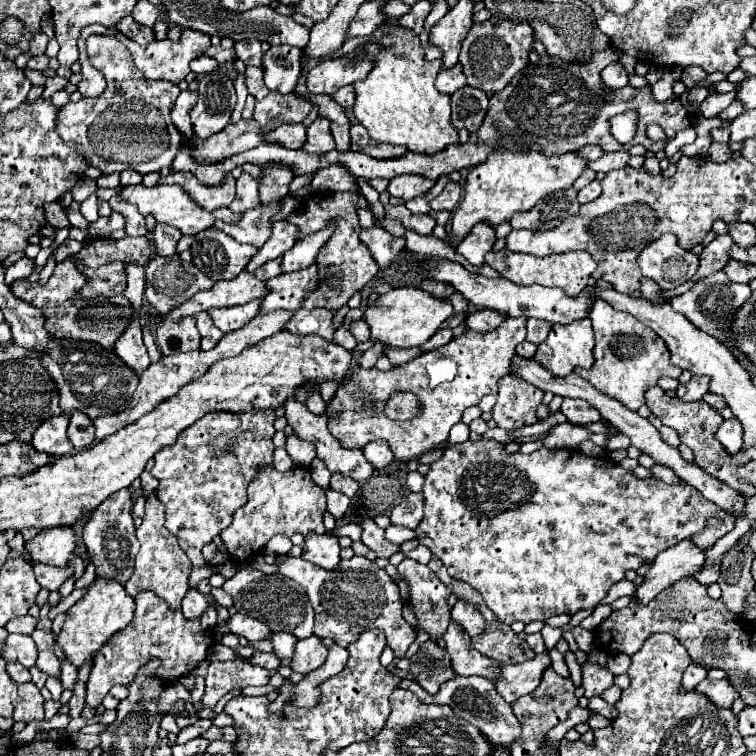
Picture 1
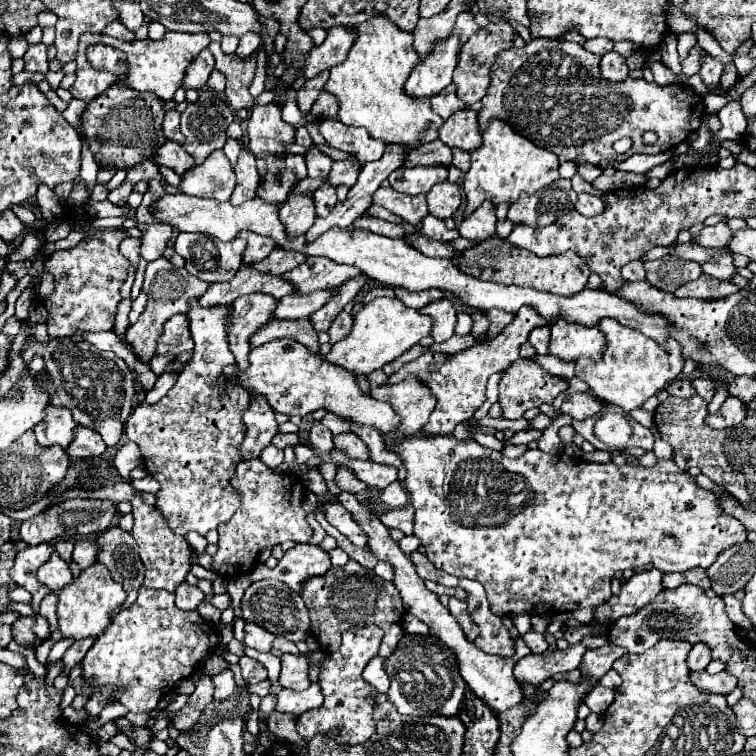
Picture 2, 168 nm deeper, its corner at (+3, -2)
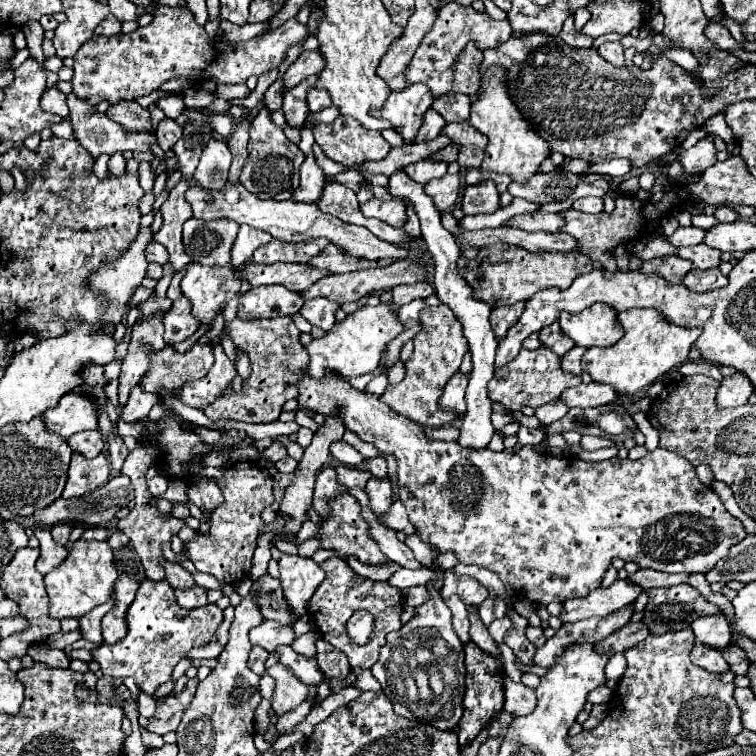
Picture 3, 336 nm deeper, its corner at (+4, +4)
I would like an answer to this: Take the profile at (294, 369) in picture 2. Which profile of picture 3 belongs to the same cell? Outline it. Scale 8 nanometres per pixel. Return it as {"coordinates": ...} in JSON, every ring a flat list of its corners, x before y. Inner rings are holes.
{"coordinates":[[301,371,299,373,299,379,297,379,297,403,301,409,309,409,309,411,315,411,315,413,323,413,325,417,339,417,343,419,345,427,355,431,363,441,367,443,373,443,383,455,393,455,397,459,397,487,399,487,399,499,403,501,403,505,407,507,407,513,409,513,409,519,411,523,415,525,415,533,433,547,433,551,437,553,447,553,447,551,453,551,455,557,459,559,459,563,465,563,465,565,479,565,479,567,487,567,491,571,495,571,499,575,499,579,511,587,515,591,517,597,525,597,533,603,541,603,541,605,549,605,551,601,557,601,557,603,565,603,569,599,575,599,575,597,585,597,589,595,593,589,601,587,601,581,603,581,603,575,605,571,609,569,611,561,615,557,619,559,625,559,625,561,633,561,637,563,641,569,655,569,655,571,667,571,667,573,707,573,715,567,715,563,719,559,723,559,727,553,729,553,729,547,739,543,747,531,743,527,743,523,733,517,721,503,719,495,703,485,697,475,695,475,695,467,685,461,681,455,673,455,661,447,657,447,655,451,649,451,645,457,637,459,637,461,631,461,631,459,619,459,619,457,613,457,609,461,599,461,599,463,589,463,589,461,583,461,583,459,575,459,575,457,555,457,551,453,539,453,535,451,533,445,525,445,521,447,519,451,491,451,489,447,483,447,483,449,471,449,471,447,461,447,459,441,435,441,435,439,429,439,423,431,421,425,417,425,415,421,407,419,405,415,399,415,395,413,389,405,385,405,379,395,371,395,371,393,365,393,365,391,359,391,359,389,353,389,351,383,347,379,343,379,341,375,337,375,335,371,327,371,321,379,313,379,307,371]]}

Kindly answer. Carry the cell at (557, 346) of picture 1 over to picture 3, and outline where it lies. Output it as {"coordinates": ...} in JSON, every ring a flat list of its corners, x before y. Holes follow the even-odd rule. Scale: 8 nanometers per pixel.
{"coordinates":[[595,303,581,313,561,313,561,333,579,347,609,347,615,345,623,331,615,325,617,311,605,303]]}

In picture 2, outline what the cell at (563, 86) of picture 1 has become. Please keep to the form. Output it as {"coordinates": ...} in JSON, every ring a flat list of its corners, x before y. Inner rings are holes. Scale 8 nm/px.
{"coordinates":[[532,39,520,49,504,49,504,53,498,55,490,71,490,87,482,99,482,109,478,113,480,129,486,129,492,119,502,119,538,147,556,153,560,161,600,165,600,161,626,161,636,153,656,155,668,151,686,141,688,135,700,127,704,115,704,101,696,91,688,91,680,85,650,85,644,79,624,79,620,83,612,83,602,77,598,63,600,57,586,51,578,43,562,39],[646,131,654,131,658,135,658,141,652,143,656,149,650,149,650,145,642,141,642,135],[624,135,632,137,634,143,630,151,618,155,612,149,612,143]]}

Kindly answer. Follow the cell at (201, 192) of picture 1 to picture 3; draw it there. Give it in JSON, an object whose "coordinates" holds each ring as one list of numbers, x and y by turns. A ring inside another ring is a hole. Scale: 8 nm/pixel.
{"coordinates":[[211,139,195,171,195,177,193,177,195,185,203,189,215,189,215,191,225,189,229,167,231,167,229,147,221,139]]}

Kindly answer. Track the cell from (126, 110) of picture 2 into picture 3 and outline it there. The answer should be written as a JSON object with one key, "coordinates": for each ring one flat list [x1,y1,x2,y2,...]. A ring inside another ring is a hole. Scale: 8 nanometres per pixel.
{"coordinates":[[117,101,107,109,107,117,115,123,123,125,127,131,135,133,151,133,149,109,141,107,137,101]]}

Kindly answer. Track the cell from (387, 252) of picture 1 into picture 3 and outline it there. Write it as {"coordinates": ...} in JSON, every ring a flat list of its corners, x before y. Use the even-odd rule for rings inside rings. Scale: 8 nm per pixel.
{"coordinates":[[371,199,367,203,361,205,361,213,365,217,377,217,385,223,389,223,391,227,403,227,405,225,405,205,399,199,391,199,391,201,379,201,379,199]]}

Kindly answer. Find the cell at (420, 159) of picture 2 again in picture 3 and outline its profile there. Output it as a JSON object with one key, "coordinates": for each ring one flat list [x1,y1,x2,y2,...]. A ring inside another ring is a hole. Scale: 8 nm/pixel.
{"coordinates":[[449,143,447,147,443,147,443,149,439,149,437,153,433,153,433,155,431,155,431,159,441,159,441,161,445,161,445,163,457,161,457,145]]}

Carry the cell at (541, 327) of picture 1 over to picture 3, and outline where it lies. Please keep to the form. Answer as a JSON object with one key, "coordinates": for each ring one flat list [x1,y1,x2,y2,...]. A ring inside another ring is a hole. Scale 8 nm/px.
{"coordinates":[[551,323,551,325,543,327,543,329,539,331,539,339,541,339,541,345,543,345,543,347,551,349,551,351,553,351,553,353,557,353,559,357,561,357,561,355,565,355,565,353,573,347,573,345,569,345,569,343,567,343,565,335,561,335,561,331,559,331,557,323]]}

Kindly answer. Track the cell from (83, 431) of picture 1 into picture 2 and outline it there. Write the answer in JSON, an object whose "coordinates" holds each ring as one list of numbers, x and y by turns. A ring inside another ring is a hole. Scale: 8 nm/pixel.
{"coordinates":[[78,427,74,441,70,443,70,447,66,449,70,457,76,459,88,459,88,457,100,457,106,451,106,445,102,441,102,437,98,437,98,433,94,433,94,429,86,429,86,427]]}

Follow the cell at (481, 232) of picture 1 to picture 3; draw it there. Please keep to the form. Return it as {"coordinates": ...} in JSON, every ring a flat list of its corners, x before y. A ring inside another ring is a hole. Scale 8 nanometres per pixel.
{"coordinates":[[481,181,479,185,467,185,463,193,463,213,495,213,499,209,499,193,493,181]]}

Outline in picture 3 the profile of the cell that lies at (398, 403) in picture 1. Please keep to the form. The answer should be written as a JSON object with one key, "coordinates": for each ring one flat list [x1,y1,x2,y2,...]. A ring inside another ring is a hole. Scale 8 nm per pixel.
{"coordinates":[[445,305,427,307,421,313,421,319,425,319,425,331,417,333,417,337,413,339,415,349,409,361,405,363,405,379,397,385,387,385,385,393,381,395,381,401,419,425,443,427,451,423,457,415,453,415,453,411,441,411,437,407,437,399,441,397,445,383,453,377,453,373,463,361,463,355,467,353,467,339,461,333,461,323]]}

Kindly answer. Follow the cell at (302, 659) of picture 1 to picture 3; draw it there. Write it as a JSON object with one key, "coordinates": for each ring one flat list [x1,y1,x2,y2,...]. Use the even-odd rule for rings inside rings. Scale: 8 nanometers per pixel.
{"coordinates":[[283,663,269,667,267,673,277,681,273,695,275,715,283,715,307,699,307,685]]}

